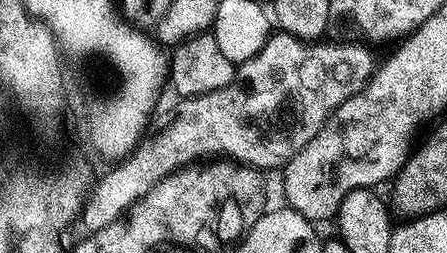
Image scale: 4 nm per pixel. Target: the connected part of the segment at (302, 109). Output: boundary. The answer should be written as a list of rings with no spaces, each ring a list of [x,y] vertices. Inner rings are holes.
[[[280,31],[270,32],[267,43],[263,43],[263,47],[258,53],[251,59],[240,62],[236,66],[240,76],[237,77],[237,81],[230,85],[229,89],[222,90],[221,93],[209,94],[208,97],[197,98],[194,101],[185,101],[184,104],[180,104],[179,107],[175,107],[168,114],[170,116],[163,123],[155,124],[152,136],[149,137],[148,141],[145,141],[145,145],[139,146],[134,149],[128,157],[124,158],[124,168],[120,172],[112,173],[109,177],[104,174],[100,174],[96,178],[97,186],[92,186],[91,199],[86,200],[84,208],[81,210],[79,218],[80,224],[86,225],[86,230],[92,231],[94,229],[102,229],[117,220],[118,217],[122,216],[129,208],[138,201],[143,195],[162,180],[162,178],[173,173],[174,169],[184,167],[192,164],[194,161],[200,159],[211,159],[216,155],[224,155],[226,158],[232,159],[243,165],[252,165],[254,169],[262,171],[268,171],[268,169],[280,170],[284,166],[285,162],[290,161],[299,150],[309,143],[311,139],[315,137],[317,132],[325,125],[326,119],[333,114],[347,99],[351,99],[351,95],[355,95],[361,89],[364,89],[365,84],[369,82],[369,78],[373,76],[375,72],[375,60],[368,53],[366,46],[361,43],[353,43],[357,45],[325,45],[326,43],[310,43],[308,41],[301,41],[298,37],[292,37],[290,33],[282,33]]]

